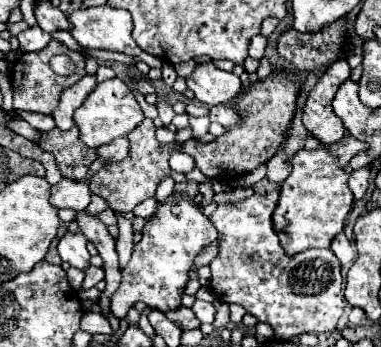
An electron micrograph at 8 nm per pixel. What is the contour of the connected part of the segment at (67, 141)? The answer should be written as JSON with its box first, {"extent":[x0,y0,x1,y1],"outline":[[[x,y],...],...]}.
{"extent":[36,126,98,182],"outline":[[[76,126],[66,132],[62,132],[58,128],[52,128],[50,132],[42,132],[36,146],[54,154],[56,166],[60,168],[62,176],[68,180],[74,180],[74,182],[86,180],[90,164],[98,158],[96,150],[82,146]]]}

